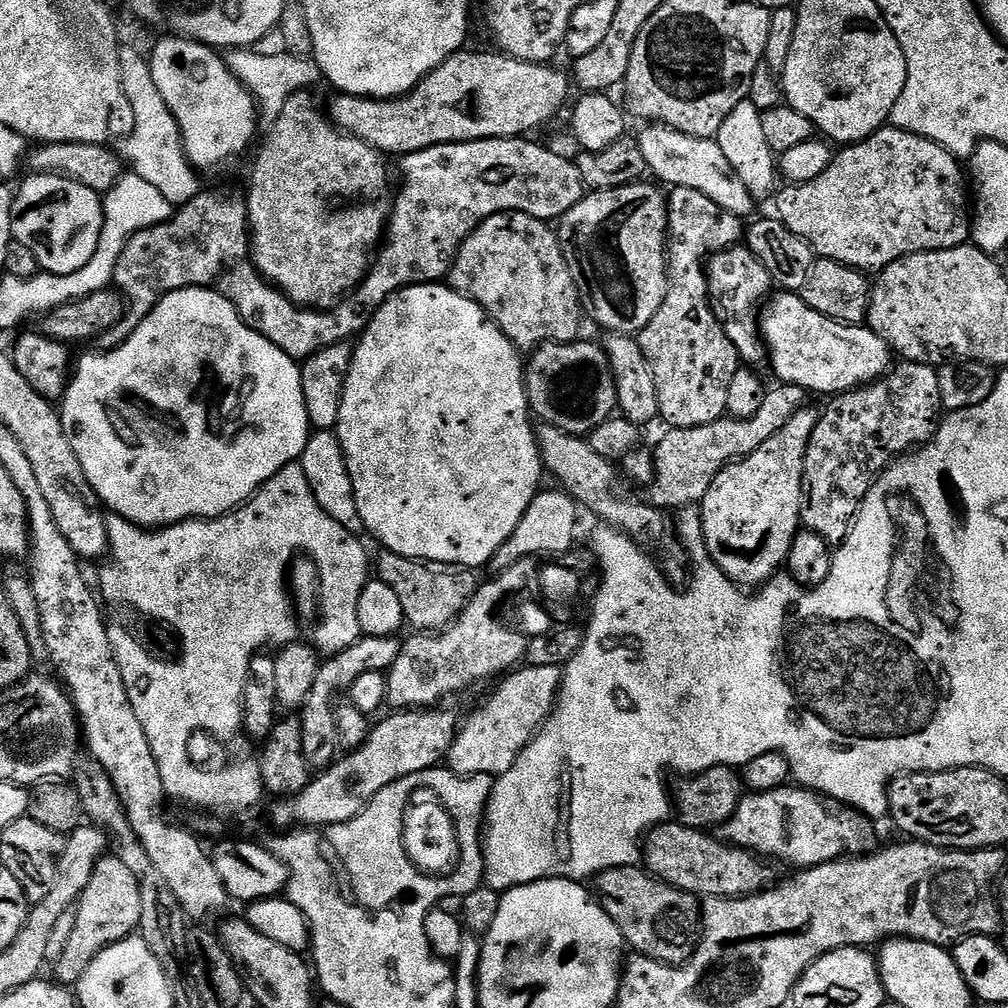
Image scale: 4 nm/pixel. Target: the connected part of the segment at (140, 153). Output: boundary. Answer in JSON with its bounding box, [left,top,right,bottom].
[118,47,202,206]

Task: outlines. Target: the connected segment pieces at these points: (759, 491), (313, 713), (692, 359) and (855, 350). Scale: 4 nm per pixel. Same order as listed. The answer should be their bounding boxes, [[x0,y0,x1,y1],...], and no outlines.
[[700,406,820,586],[298,636,401,770],[638,188,746,428],[760,290,890,393]]

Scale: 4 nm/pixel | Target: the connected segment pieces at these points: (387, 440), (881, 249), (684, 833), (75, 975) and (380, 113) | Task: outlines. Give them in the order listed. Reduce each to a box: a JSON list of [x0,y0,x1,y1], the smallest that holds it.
[[334,282,546,570],[774,126,973,274],[642,822,777,900],[54,854,142,986],[330,50,570,158]]

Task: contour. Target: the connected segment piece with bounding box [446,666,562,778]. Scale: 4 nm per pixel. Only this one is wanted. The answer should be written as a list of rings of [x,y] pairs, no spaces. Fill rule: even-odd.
[[[520,666],[507,673],[499,681],[496,693],[469,718],[459,725],[456,737],[452,743],[452,749],[448,751],[447,767],[463,778],[469,778],[474,774],[486,776],[501,776],[522,754],[522,750],[533,740],[551,716],[556,706],[556,697],[560,695],[560,682],[562,672],[554,666]]]

